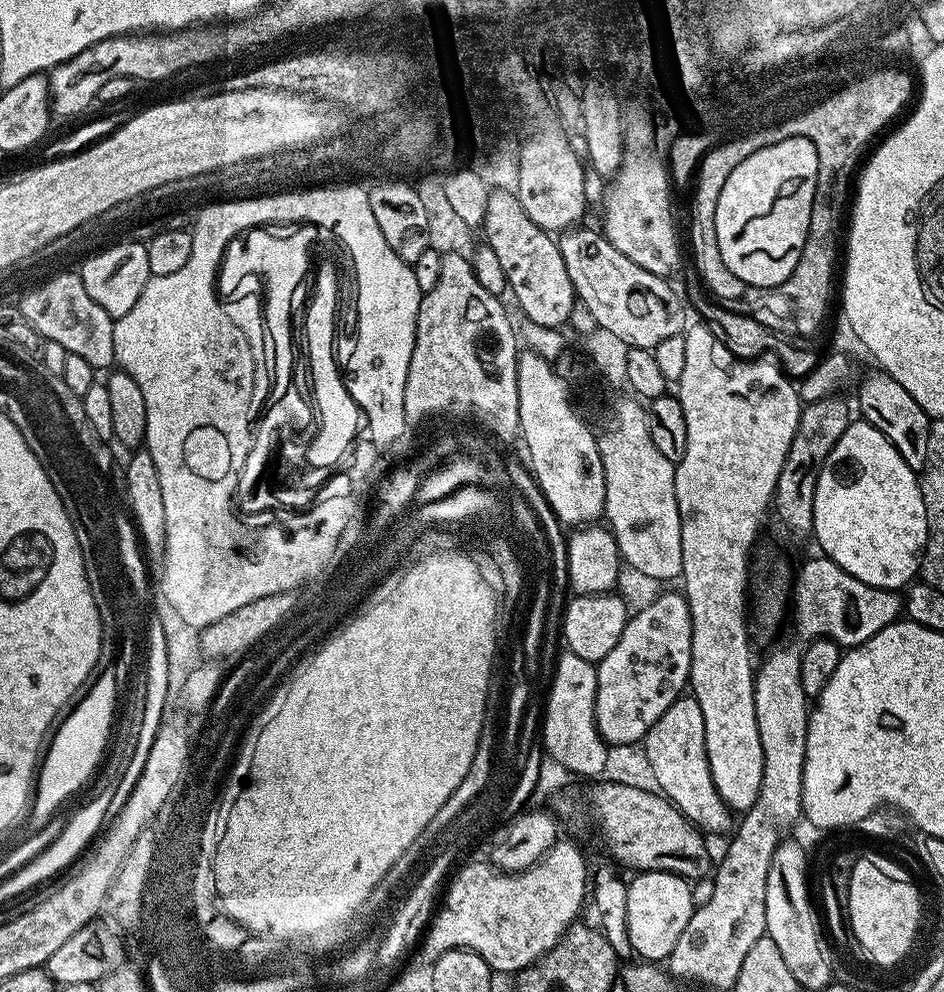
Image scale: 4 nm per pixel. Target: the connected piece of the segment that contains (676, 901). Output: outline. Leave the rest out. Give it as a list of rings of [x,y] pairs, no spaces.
[[[642,872],[631,878],[628,897],[623,897],[622,903],[628,911],[628,931],[635,955],[644,962],[667,961],[694,911],[692,884],[669,872]]]

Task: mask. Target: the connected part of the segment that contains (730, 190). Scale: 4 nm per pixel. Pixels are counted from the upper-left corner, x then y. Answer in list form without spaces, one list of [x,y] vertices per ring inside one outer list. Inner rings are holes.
[[[807,137],[800,140],[773,139],[772,144],[768,144],[765,148],[756,148],[749,156],[739,157],[736,160],[734,170],[728,172],[726,178],[726,186],[722,186],[722,194],[718,197],[718,210],[714,214],[714,226],[718,234],[718,250],[722,254],[722,262],[730,270],[730,274],[734,274],[734,278],[738,278],[749,289],[762,288],[761,290],[771,290],[790,276],[798,266],[800,255],[802,254],[802,246],[808,237],[808,227],[810,226],[810,210],[814,206],[814,190],[816,189],[816,175],[818,174],[818,150],[814,146],[814,142],[810,142]]]

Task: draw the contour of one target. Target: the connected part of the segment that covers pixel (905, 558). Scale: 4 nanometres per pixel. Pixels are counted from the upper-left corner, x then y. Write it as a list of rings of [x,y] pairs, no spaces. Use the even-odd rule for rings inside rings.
[[[863,418],[849,424],[846,434],[838,438],[820,471],[814,494],[811,535],[820,543],[824,551],[821,553],[842,566],[846,574],[858,578],[858,582],[875,588],[900,590],[917,579],[928,536],[917,473],[904,461],[902,454],[894,450],[882,430],[870,426]]]

